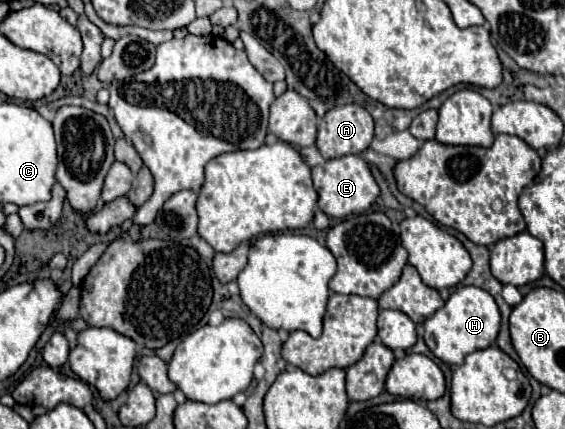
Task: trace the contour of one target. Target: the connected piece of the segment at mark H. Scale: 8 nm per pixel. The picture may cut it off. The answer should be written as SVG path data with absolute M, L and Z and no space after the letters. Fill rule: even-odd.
M473 285L459 287L455 293L451 293L451 297L439 311L435 311L431 317L425 319L423 339L437 359L441 359L447 365L461 365L471 351L485 349L495 343L499 333L499 323L501 315L497 303L487 291Z

